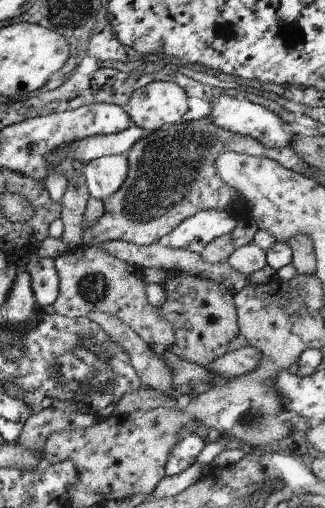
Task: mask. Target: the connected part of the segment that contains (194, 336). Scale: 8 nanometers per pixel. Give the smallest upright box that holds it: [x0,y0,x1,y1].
[156,270,241,368]

